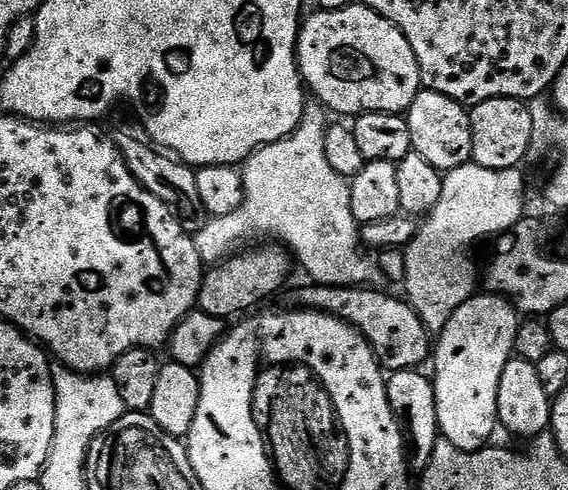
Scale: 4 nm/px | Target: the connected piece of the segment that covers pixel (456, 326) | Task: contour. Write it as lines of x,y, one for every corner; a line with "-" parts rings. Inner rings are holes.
478,292
448,320
432,350
438,432
461,450
480,450
498,425
498,393
504,364
514,354
520,315
510,299
493,292

